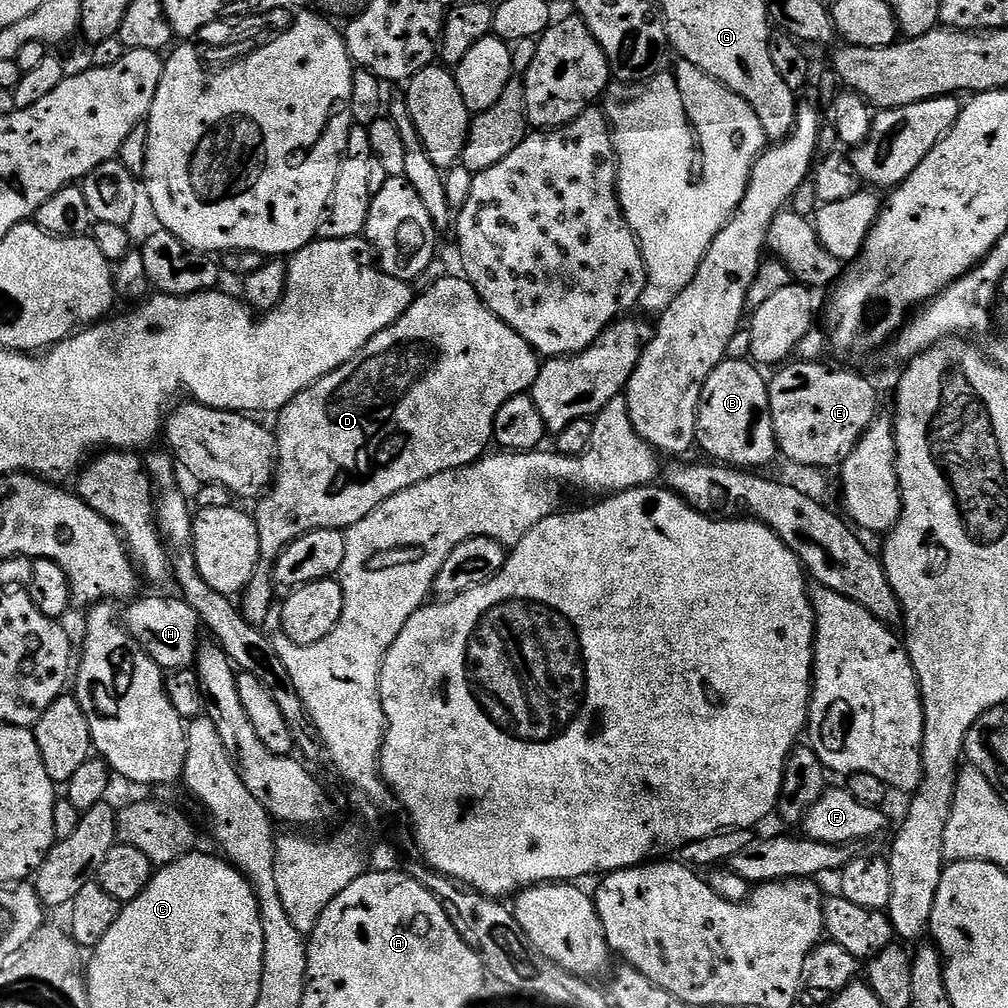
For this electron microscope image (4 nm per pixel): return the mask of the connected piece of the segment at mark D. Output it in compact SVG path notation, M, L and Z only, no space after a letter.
M444 276L441 280L434 281L421 296L419 293L413 299L412 305L390 327L379 332L374 338L370 338L370 342L366 342L366 346L362 346L362 350L358 350L358 354L354 354L354 358L350 358L350 362L346 362L338 370L326 374L321 380L314 382L306 390L302 390L302 394L298 394L289 404L280 409L278 413L280 421L274 424L276 437L274 479L268 491L259 497L257 504L260 505L257 506L256 512L254 511L254 519L258 526L260 564L256 567L254 578L250 578L250 582L244 587L242 593L242 601L244 600L242 611L251 624L263 625L263 620L271 612L273 615L272 565L280 557L282 550L286 550L286 546L290 546L290 542L294 542L299 536L304 536L314 530L326 530L327 528L346 530L350 526L362 522L362 518L366 518L366 514L370 514L375 508L382 506L382 502L386 502L386 498L390 498L431 476L437 476L443 472L455 472L458 468L473 464L489 451L488 443L490 445L493 443L492 431L498 410L502 410L502 406L506 402L510 402L510 398L525 395L538 378L542 360L537 356L536 351L528 345L526 338L522 338L522 334L518 334L509 324L499 320L485 306L467 278L457 276Z

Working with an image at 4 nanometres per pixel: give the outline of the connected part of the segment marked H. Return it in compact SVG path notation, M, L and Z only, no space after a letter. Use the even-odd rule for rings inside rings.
M179 595L144 596L133 599L132 604L122 612L125 630L136 639L154 658L154 662L165 670L188 670L196 663L196 650L201 643L202 625L198 614ZM172 668L172 669L171 669Z

